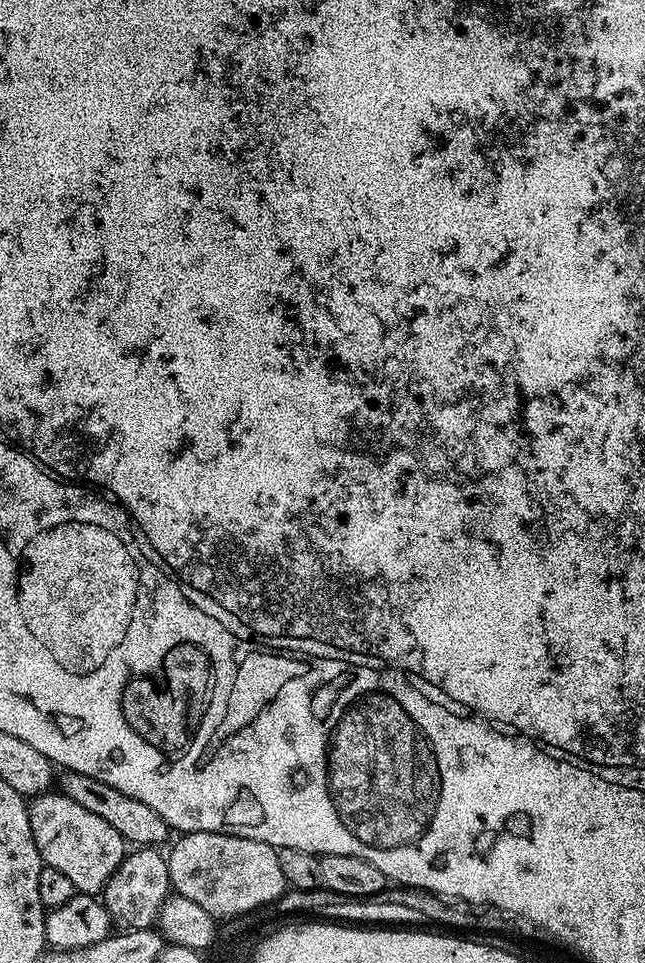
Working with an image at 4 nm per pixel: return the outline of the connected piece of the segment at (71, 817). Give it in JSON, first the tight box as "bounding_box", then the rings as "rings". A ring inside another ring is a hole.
{"bounding_box":[29,790,126,893],"rings":[[[49,790],[29,803],[30,828],[34,830],[34,842],[45,865],[59,870],[74,882],[77,893],[103,893],[106,882],[118,870],[126,855],[126,842],[110,822],[90,814],[78,806],[74,798],[59,790]]]}

